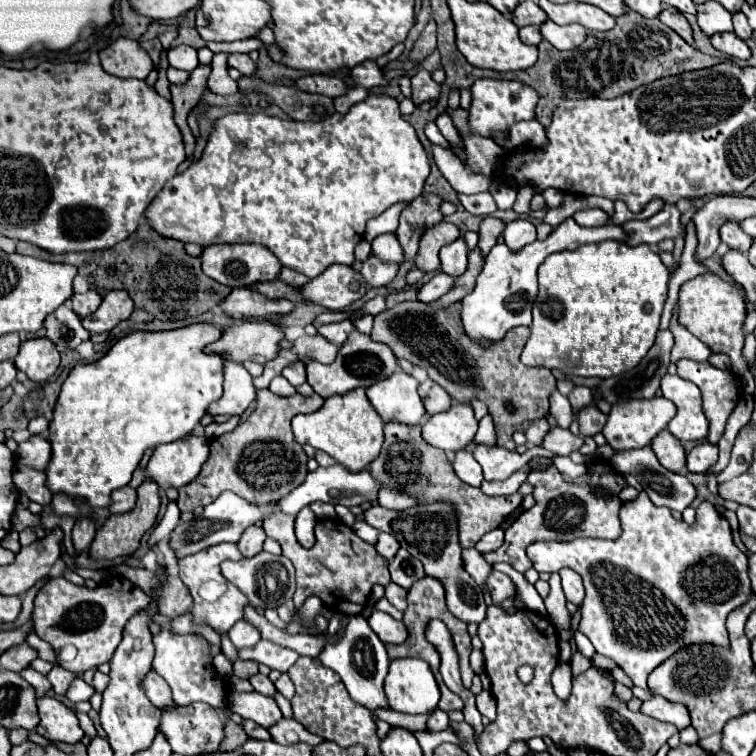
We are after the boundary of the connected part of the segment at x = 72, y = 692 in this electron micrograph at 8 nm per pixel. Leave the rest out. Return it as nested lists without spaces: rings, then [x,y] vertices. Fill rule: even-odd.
[[[82,678],[72,680],[72,684],[70,684],[68,692],[66,692],[66,698],[68,698],[70,702],[74,702],[74,704],[78,704],[78,702],[82,702],[82,700],[90,700],[90,696],[94,694],[94,688],[92,688],[92,686],[84,686],[84,684],[86,684],[86,682],[84,682]]]

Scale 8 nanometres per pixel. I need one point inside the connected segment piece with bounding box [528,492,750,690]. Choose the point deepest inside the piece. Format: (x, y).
(628, 582)

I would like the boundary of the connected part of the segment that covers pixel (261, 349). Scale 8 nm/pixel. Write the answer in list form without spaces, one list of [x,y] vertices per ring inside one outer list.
[[[242,322],[222,328],[220,340],[204,348],[204,352],[222,354],[232,362],[254,360],[266,364],[278,356],[278,344],[282,338],[282,328],[272,322]]]

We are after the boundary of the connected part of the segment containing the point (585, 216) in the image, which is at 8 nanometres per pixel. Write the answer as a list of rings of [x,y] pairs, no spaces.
[[[586,208],[586,210],[576,212],[572,218],[576,220],[576,224],[590,228],[590,226],[596,226],[596,224],[604,224],[608,220],[608,214],[604,214],[600,208]]]

